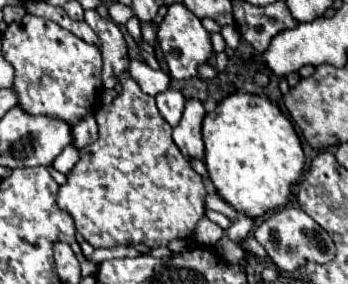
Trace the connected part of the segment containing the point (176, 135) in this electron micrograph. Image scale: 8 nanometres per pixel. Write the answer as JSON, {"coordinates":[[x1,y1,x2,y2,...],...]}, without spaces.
{"coordinates":[[198,98,186,100,186,108,182,114,182,120,172,130,172,138,180,152,190,158,204,158,204,142,202,142,202,120,206,116,206,110]]}

